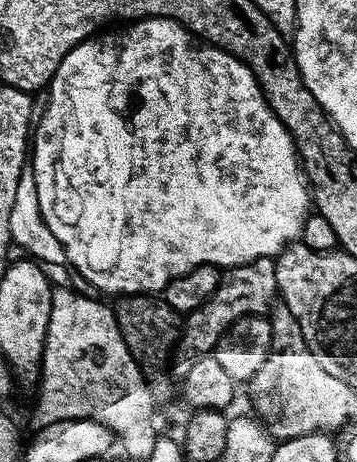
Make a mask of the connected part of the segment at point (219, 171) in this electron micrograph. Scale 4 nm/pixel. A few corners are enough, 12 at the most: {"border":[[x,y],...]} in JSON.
{"border":[[170,18],[64,56],[40,212],[106,294],[299,241],[292,136]]}

